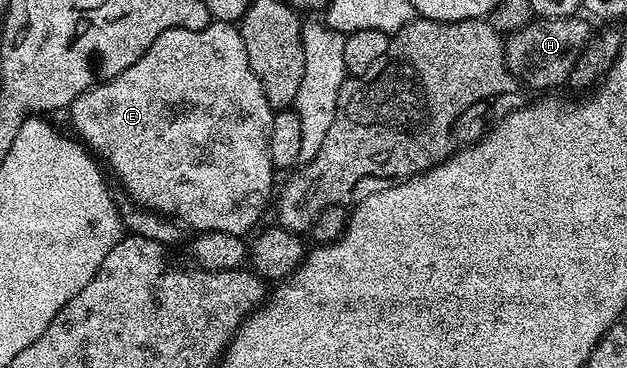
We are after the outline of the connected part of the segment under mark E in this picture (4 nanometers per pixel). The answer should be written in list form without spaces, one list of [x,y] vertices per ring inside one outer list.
[[[213,21],[200,31],[180,27],[169,29],[161,33],[161,37],[157,37],[157,41],[149,45],[147,52],[136,63],[129,65],[129,69],[125,69],[125,73],[112,75],[103,82],[107,83],[96,82],[74,99],[69,108],[71,123],[75,126],[74,134],[106,164],[109,171],[111,166],[112,173],[119,178],[118,186],[130,195],[132,203],[148,211],[155,211],[159,215],[167,215],[170,219],[178,219],[184,227],[195,233],[216,231],[246,236],[247,231],[254,232],[260,226],[259,218],[262,217],[267,202],[270,199],[272,202],[271,186],[274,185],[277,175],[277,168],[271,164],[269,157],[273,109],[265,97],[265,89],[261,89],[261,81],[257,81],[257,73],[253,73],[249,65],[249,53],[245,53],[245,41],[241,41],[241,33],[236,24]]]

